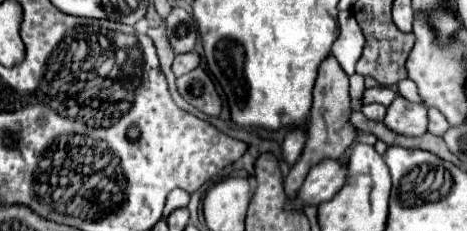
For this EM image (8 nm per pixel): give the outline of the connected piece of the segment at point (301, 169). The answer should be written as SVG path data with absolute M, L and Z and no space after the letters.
M331 55L321 63L317 83L313 89L313 107L309 115L309 133L303 147L301 157L291 167L289 175L285 177L285 193L288 197L295 197L297 189L303 185L305 175L309 169L325 159L339 159L343 151L353 143L355 139L355 127L349 123L349 77L345 71L337 65L337 59Z

